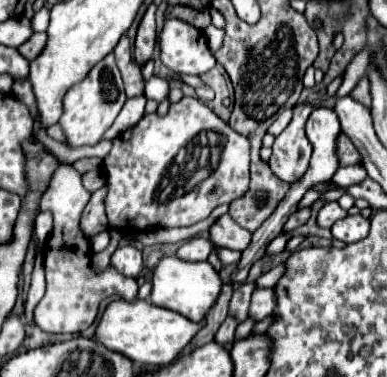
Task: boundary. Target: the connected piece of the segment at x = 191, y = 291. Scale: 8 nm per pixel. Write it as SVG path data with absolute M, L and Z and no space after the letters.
M173 254L173 256L161 258L159 264L153 268L151 286L153 288L151 288L149 300L155 306L175 310L175 312L183 314L185 318L199 322L199 320L205 318L207 310L213 306L215 298L219 296L223 282L209 262L185 262L185 260L181 260Z

